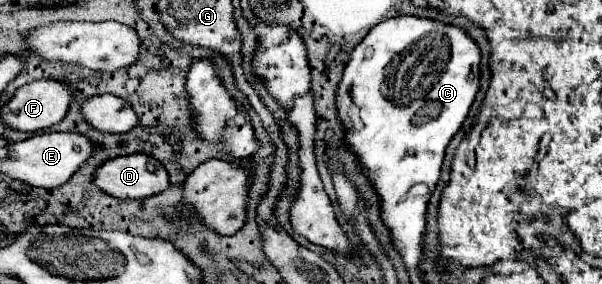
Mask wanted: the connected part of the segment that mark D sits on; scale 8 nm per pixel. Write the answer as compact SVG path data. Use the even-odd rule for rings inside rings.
M130 154L130 156L118 156L118 158L112 158L112 160L106 160L104 164L100 164L96 168L94 184L102 192L106 192L108 196L114 196L114 198L120 198L120 200L154 196L154 194L160 194L162 190L166 190L170 186L164 166L156 158L150 158L146 154ZM150 166L154 166L154 170L150 170Z

